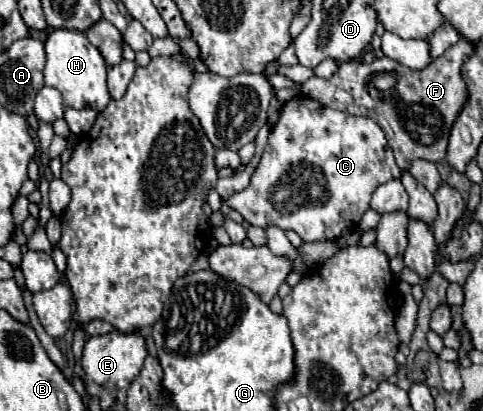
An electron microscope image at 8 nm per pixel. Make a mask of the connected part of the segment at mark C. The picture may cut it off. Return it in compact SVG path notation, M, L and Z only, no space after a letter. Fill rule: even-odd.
M295 96L281 108L279 122L269 134L269 142L255 172L251 174L249 186L225 202L251 226L277 226L281 230L293 230L303 238L303 242L339 240L341 234L355 228L369 210L369 200L375 188L389 180L397 180L399 176L401 170L395 164L393 150L387 144L383 130L371 118L333 110L307 96Z

